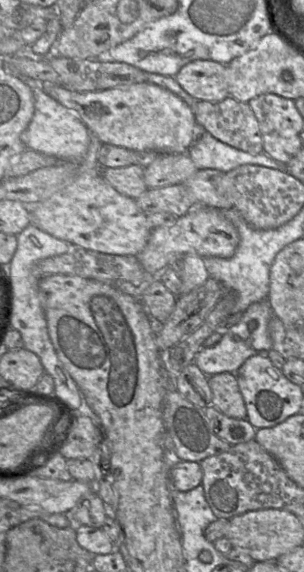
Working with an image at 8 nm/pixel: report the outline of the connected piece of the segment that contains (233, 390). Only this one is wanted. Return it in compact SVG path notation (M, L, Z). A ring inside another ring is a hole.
M220 373L208 376L208 384L212 392L211 405L228 417L247 418L245 402L235 374Z

